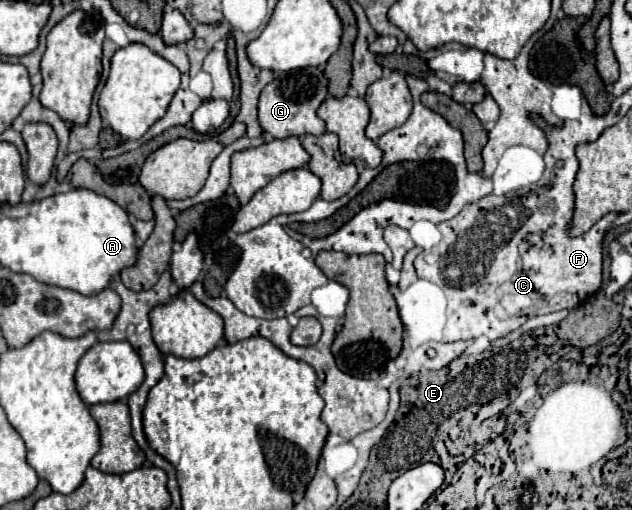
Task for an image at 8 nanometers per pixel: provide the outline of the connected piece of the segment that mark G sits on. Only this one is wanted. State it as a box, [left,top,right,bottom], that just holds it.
[258,67,328,139]

